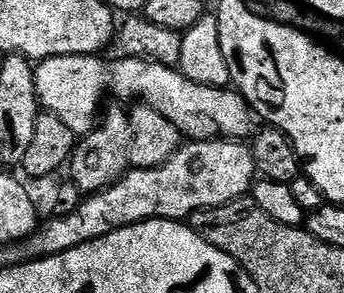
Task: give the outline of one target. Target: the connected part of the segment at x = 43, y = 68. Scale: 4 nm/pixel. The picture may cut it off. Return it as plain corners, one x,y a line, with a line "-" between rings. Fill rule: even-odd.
75,54
74,56
54,56
46,58
35,67
36,71
36,98
41,107
47,113
58,116
70,132
77,136
89,134
93,126
96,125
102,114
100,101
104,98
104,93
109,90
112,94
117,94
120,98
136,98
137,103
154,108
174,124
174,128
180,130
185,139
194,142
205,142
211,138
231,138
233,140
248,140
257,133
257,115
251,106
235,89
218,87
208,87
195,83
181,73
179,69
171,66
163,66
157,62
147,62
145,58
125,58
117,57
117,62
112,62
107,66
103,62
103,57
91,54

